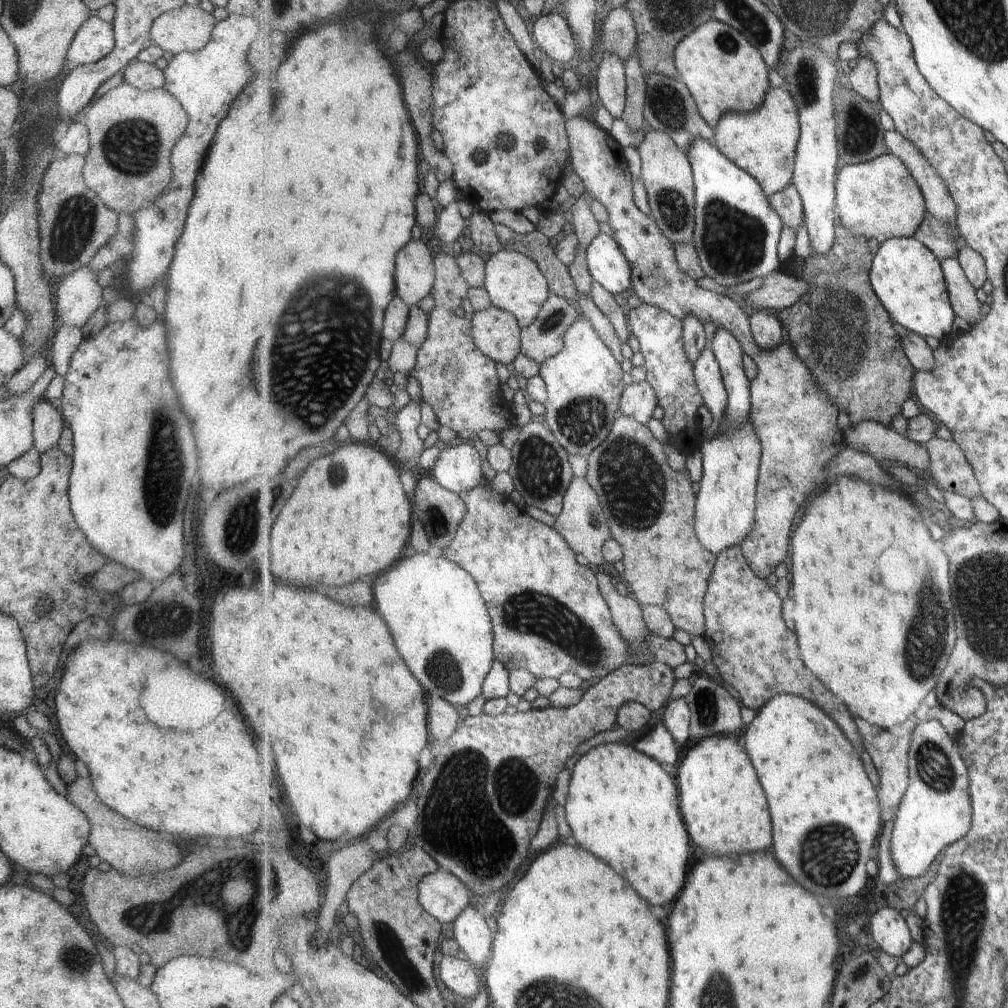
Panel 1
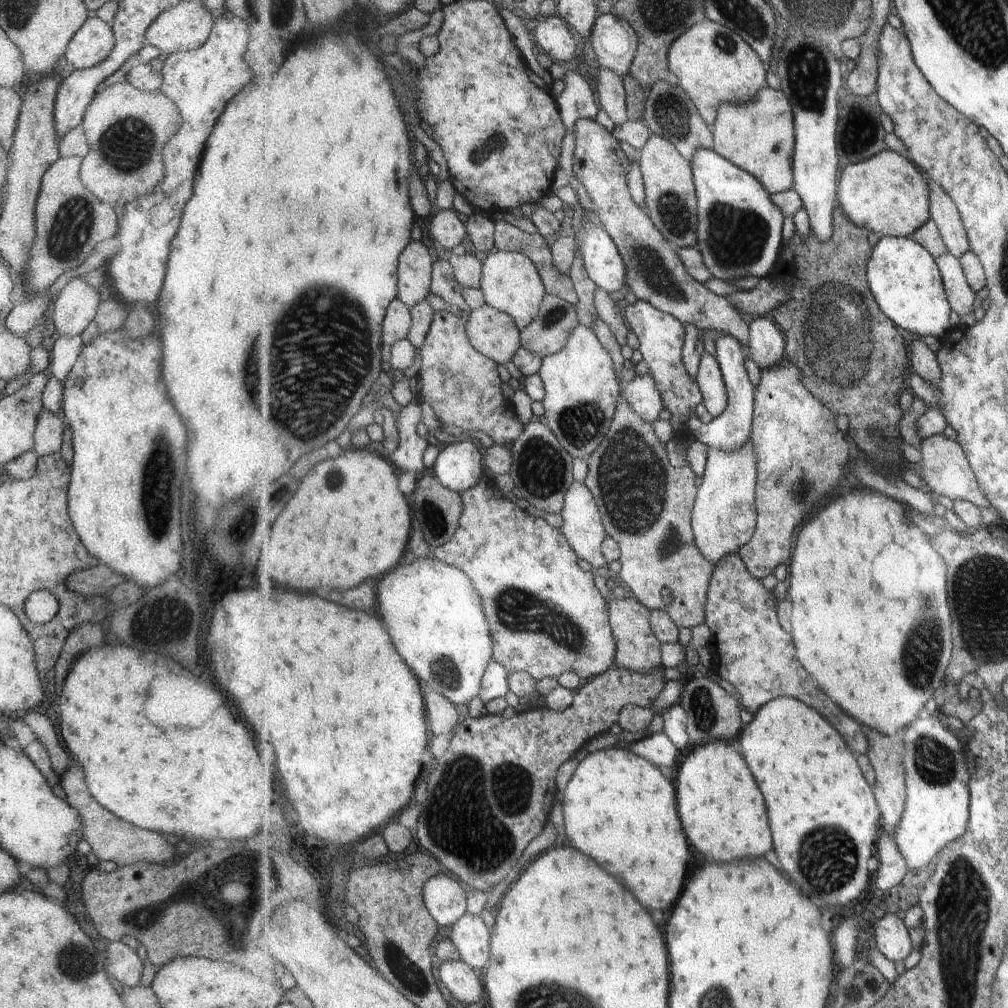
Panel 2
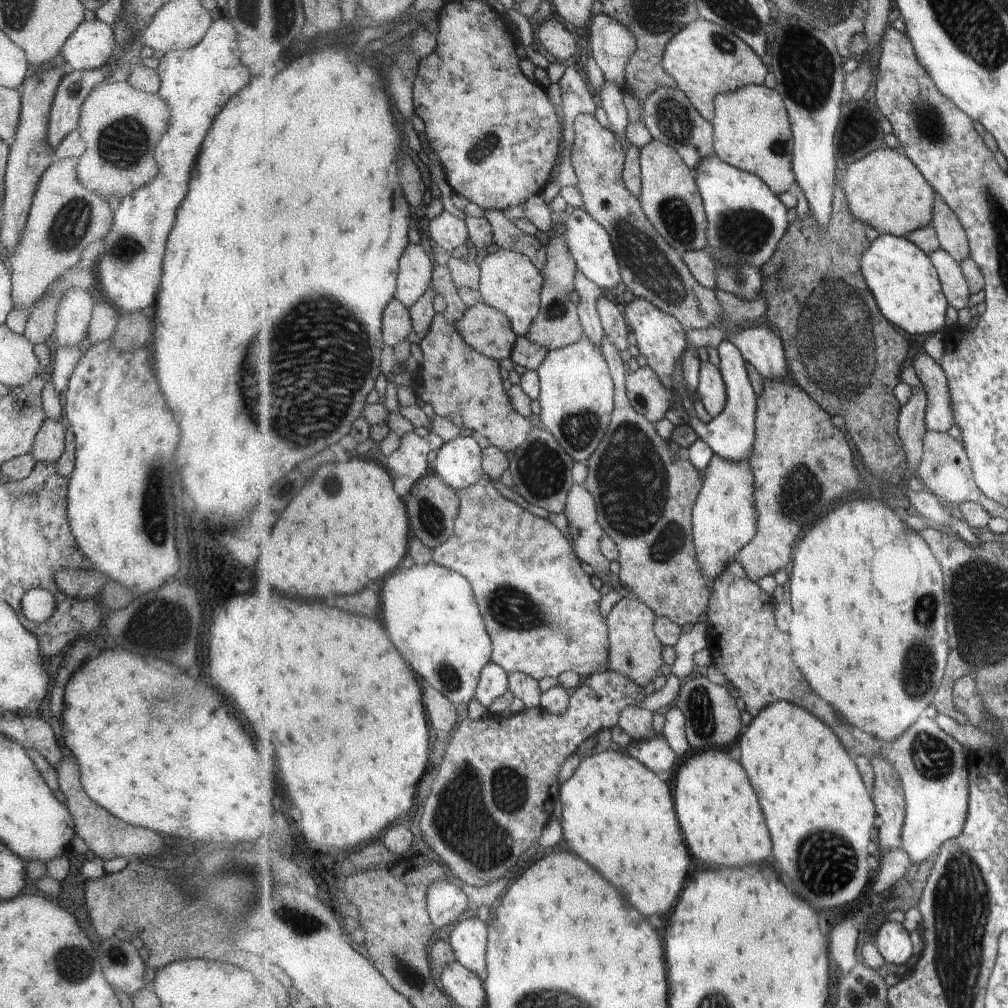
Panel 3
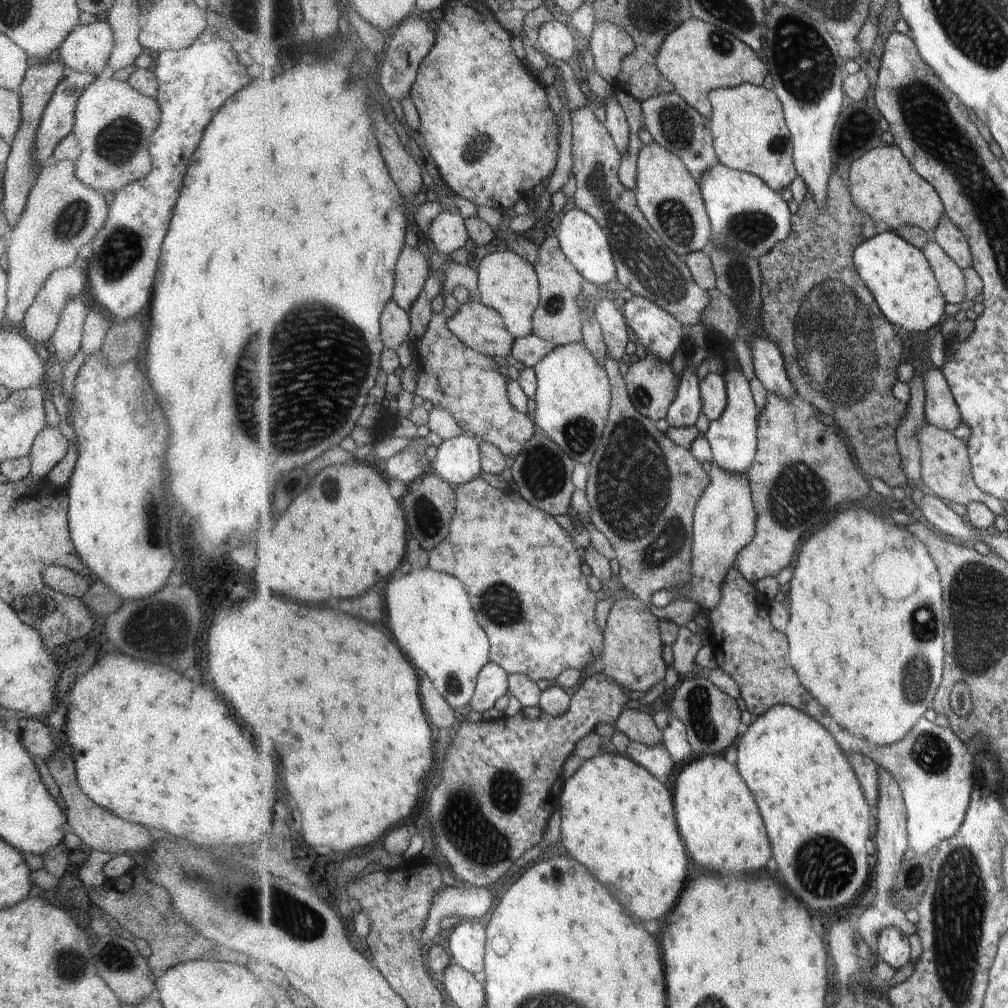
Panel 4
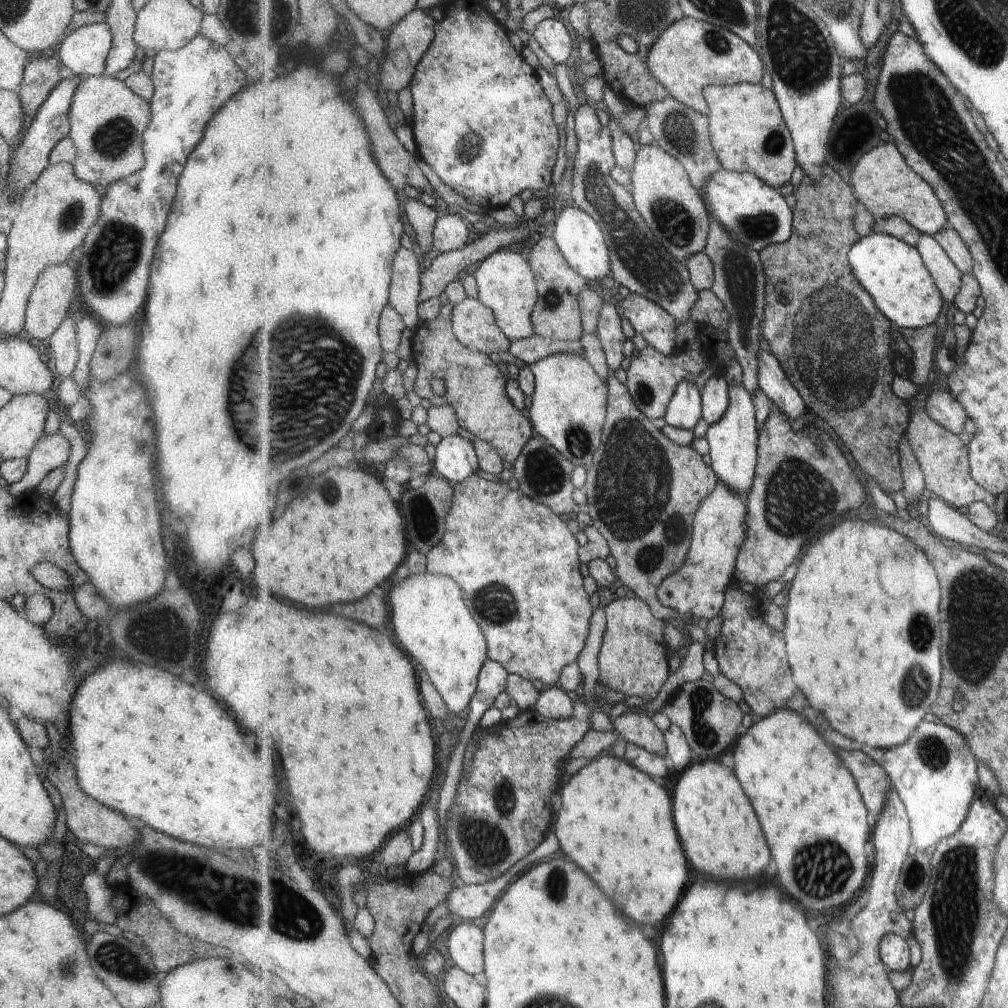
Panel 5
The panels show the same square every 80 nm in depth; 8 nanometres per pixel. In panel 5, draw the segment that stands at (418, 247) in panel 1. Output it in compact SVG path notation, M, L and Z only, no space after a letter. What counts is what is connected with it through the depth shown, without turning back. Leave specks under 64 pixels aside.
M401 248L393 260L390 304L401 314L408 329L419 325L419 296L422 291L420 260L415 252Z

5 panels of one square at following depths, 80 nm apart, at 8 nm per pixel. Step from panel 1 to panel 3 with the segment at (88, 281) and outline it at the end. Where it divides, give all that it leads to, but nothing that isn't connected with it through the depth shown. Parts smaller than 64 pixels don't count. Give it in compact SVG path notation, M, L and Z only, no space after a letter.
M69 288L57 302L53 336L59 346L77 346L86 336L86 329L93 309L89 290Z

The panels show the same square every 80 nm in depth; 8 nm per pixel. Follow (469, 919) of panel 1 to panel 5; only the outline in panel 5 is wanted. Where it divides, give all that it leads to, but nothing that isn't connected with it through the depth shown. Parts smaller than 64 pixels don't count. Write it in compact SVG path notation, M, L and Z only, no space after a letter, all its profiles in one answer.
M464 922L450 931L447 942L453 963L471 976L475 976L475 979L486 988L488 979L484 960L485 943L484 930L470 922Z

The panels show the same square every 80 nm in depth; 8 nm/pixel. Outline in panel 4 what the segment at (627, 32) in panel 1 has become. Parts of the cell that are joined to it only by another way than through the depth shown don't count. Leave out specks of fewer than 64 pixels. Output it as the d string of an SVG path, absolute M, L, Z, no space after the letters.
M596 19L590 48L597 74L613 86L616 86L615 82L621 74L623 58L635 54L637 50L635 40L625 30L611 22L599 22Z

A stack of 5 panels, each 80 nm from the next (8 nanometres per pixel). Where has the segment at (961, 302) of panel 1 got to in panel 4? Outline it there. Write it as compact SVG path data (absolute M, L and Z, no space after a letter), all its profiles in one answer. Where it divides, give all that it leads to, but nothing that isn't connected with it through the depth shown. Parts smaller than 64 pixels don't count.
M934 239L922 250L938 278L939 288L948 304L961 304L966 300L966 277L949 254Z

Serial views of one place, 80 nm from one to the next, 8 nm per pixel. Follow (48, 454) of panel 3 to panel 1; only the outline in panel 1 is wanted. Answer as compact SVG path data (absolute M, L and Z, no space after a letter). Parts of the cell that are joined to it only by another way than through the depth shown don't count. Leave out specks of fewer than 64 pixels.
M42 399L37 401L32 412L32 446L40 454L57 445L57 439L64 427L64 420L59 409L51 402Z

